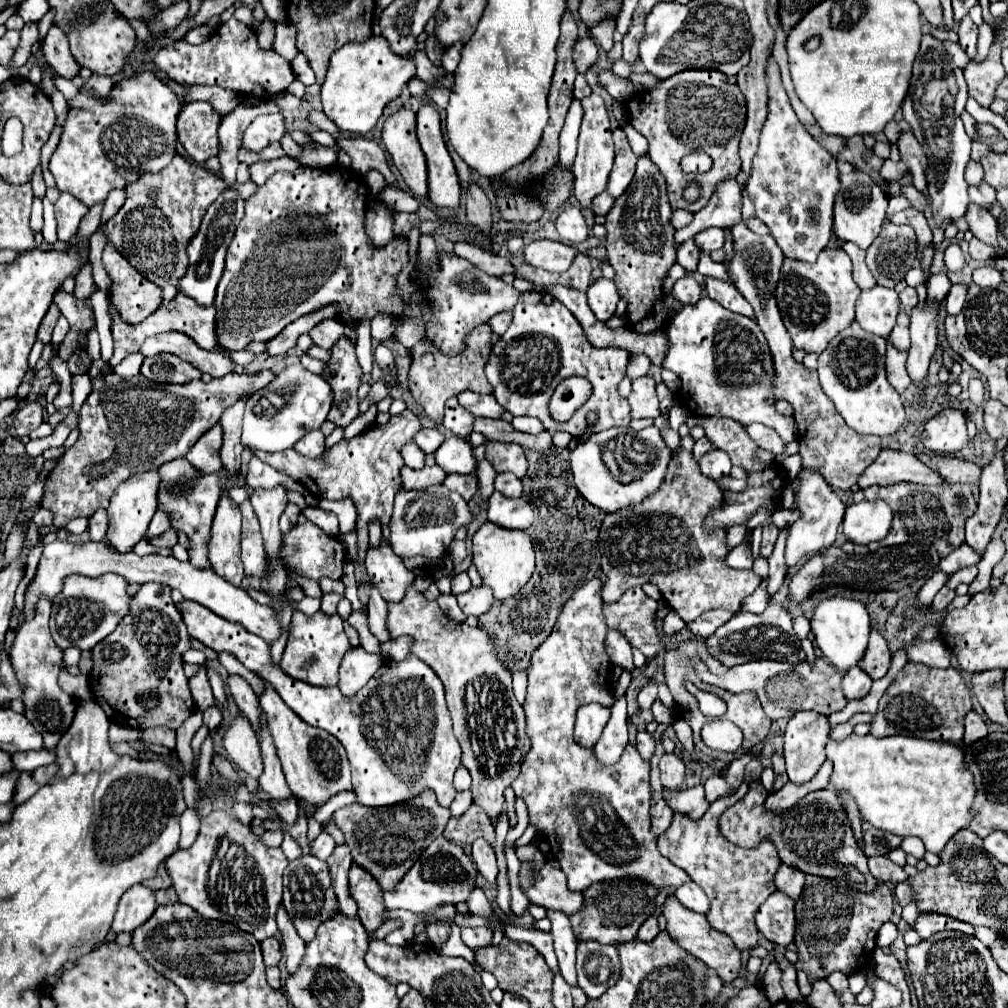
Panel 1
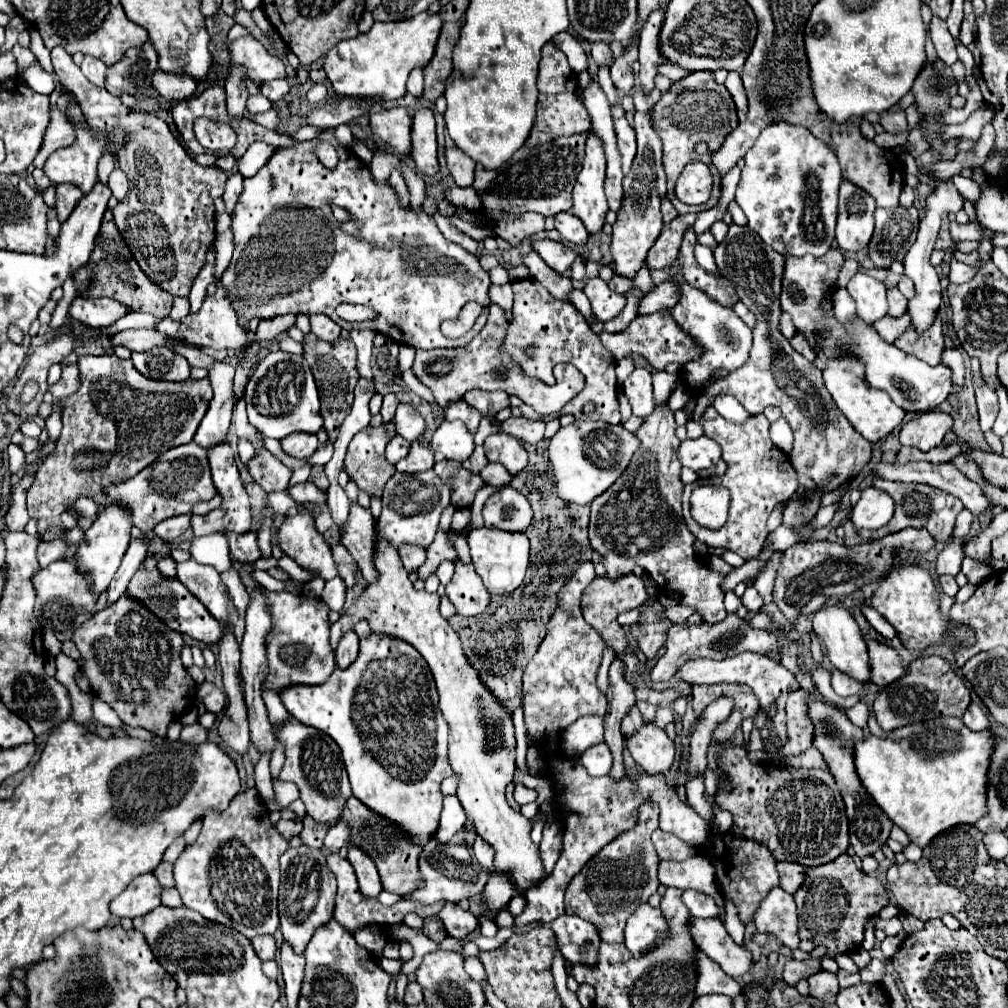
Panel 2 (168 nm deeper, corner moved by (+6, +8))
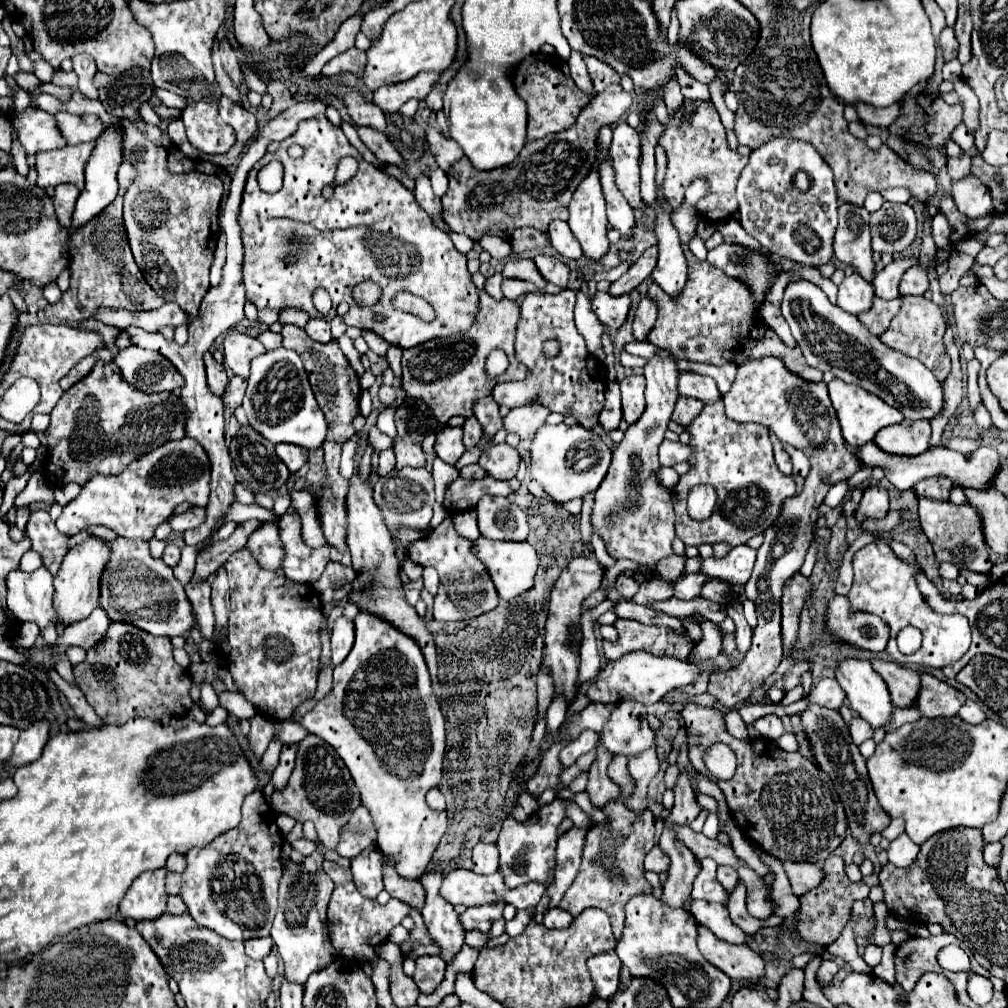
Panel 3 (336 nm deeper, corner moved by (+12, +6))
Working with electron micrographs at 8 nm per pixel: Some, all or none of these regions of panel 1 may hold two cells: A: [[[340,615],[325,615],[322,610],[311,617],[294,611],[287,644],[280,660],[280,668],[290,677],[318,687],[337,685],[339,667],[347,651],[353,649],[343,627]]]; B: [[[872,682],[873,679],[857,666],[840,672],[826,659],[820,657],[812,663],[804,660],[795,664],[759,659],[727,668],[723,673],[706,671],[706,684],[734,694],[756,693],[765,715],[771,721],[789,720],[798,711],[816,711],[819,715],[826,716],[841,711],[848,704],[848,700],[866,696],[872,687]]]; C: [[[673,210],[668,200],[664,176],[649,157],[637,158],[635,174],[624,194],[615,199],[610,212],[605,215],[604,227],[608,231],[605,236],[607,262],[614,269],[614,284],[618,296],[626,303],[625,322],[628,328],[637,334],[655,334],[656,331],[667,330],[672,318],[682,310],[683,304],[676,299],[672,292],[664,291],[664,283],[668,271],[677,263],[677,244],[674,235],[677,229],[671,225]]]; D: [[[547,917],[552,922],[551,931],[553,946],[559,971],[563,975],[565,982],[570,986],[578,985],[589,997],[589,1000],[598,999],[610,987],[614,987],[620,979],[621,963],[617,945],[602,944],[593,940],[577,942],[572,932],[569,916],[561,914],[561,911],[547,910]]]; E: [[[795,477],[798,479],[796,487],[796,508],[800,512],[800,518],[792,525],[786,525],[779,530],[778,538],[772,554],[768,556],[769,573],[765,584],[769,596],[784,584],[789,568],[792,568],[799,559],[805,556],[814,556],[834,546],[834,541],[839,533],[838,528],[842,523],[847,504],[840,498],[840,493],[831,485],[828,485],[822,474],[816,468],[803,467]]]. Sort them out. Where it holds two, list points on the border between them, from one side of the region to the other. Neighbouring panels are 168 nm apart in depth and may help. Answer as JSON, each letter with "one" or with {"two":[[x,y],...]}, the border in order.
{"A":"one","B":{"two":[[843,672],[841,689],[847,700]]},"C":"one","D":{"two":[[577,942],[574,962],[577,984]]},"E":{"two":[[790,526],[784,552],[786,564],[789,567]]}}

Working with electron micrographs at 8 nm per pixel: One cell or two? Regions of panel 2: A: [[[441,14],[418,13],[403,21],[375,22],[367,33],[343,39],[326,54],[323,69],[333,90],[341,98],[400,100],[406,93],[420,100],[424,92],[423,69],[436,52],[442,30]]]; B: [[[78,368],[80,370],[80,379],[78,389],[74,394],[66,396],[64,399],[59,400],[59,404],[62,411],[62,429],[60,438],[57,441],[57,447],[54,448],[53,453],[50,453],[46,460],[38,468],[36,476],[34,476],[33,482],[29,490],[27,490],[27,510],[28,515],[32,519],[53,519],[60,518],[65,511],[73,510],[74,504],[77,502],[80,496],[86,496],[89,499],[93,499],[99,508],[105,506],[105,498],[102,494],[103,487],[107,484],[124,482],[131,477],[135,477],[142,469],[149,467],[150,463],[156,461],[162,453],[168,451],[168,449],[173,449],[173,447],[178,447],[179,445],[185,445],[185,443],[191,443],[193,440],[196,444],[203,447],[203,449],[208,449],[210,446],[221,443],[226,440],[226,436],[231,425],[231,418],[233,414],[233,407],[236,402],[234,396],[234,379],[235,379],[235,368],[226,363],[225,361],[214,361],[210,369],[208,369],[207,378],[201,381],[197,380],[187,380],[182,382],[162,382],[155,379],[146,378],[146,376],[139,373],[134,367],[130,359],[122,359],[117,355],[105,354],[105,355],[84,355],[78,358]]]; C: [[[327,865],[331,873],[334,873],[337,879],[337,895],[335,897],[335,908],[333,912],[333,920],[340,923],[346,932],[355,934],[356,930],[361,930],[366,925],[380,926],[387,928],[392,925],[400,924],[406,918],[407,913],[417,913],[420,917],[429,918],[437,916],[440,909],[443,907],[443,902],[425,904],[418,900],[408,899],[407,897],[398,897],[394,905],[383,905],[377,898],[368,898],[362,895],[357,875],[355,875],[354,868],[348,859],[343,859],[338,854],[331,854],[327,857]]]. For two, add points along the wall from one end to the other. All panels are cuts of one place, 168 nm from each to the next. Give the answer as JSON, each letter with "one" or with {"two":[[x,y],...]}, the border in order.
{"A":{"two":[[422,69],[417,67],[409,74],[406,80],[407,92]]},"B":{"two":[[207,377],[212,396],[193,435],[193,439]]},"C":"one"}

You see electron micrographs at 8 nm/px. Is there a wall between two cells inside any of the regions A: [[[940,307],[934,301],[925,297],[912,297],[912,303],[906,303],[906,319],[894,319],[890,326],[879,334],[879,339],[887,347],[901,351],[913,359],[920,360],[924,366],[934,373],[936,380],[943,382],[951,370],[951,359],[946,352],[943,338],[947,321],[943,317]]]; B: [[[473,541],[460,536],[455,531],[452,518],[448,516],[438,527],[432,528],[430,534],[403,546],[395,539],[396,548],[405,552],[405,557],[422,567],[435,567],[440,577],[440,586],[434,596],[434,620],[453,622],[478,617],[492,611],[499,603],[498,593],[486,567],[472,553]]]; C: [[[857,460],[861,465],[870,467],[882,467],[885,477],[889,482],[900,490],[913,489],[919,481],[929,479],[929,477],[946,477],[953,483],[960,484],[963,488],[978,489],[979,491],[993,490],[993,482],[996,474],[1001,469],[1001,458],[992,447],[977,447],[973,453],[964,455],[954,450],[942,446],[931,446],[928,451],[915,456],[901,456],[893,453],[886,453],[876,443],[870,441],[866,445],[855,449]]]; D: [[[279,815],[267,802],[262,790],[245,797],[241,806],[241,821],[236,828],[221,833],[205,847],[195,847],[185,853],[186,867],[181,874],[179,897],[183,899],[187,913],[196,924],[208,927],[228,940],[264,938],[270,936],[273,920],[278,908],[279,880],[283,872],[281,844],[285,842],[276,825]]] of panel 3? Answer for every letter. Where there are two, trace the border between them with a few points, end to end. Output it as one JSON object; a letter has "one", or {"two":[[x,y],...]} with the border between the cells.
{"A":"one","B":"one","C":"one","D":"one"}

